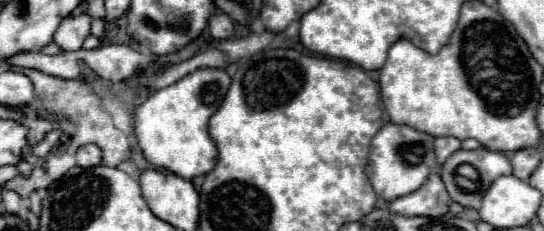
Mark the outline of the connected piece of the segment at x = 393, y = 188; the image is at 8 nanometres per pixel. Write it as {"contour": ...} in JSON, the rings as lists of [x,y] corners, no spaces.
{"contour":[[[387,123],[373,139],[373,153],[371,153],[371,165],[369,165],[369,177],[375,193],[385,199],[393,201],[397,197],[409,195],[425,183],[425,179],[437,169],[437,157],[433,151],[433,137],[427,133],[421,133],[407,125],[395,125]]]}

